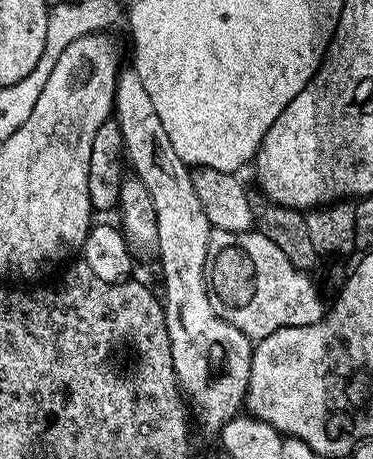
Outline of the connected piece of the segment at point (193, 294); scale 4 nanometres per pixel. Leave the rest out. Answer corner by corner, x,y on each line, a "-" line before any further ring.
131,66
122,67
115,86
115,119
123,134
125,154
128,165
133,166
136,179
147,186
147,194
151,194
151,202
155,206
155,222
157,223
157,242
155,252
161,255
161,276
165,279
165,296
163,292
163,307
167,334
171,342
171,358
173,369
177,375
177,383
191,405
195,424
205,432
220,433
221,427
227,421
242,411
245,394
249,388
249,374
253,369
254,341
244,336
231,322
223,322
209,301
207,287
207,246
211,225
207,214
203,214
203,206
199,206
199,194
195,194
195,186
191,175
190,165
184,164
175,154
167,133
163,131
163,122
159,122
159,114
151,102
143,78

